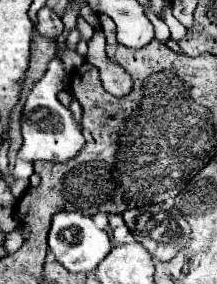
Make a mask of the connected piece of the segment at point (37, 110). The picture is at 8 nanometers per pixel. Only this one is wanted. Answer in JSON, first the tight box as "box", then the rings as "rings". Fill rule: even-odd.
{"box":[18,56,84,162],"rings":[[[54,56],[48,64],[46,74],[40,78],[40,82],[34,84],[34,88],[30,90],[30,94],[24,102],[24,108],[22,108],[22,146],[18,150],[20,160],[66,162],[66,160],[74,158],[74,154],[78,154],[78,150],[82,150],[82,146],[84,146],[82,132],[76,128],[70,110],[64,108],[56,98],[58,92],[64,90],[66,80],[68,80],[68,72],[62,66],[62,60],[58,56]]]}

